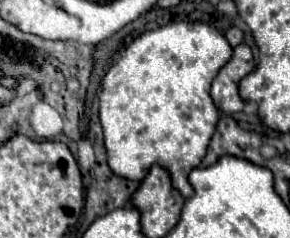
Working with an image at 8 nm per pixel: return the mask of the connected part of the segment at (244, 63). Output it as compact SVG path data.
M240 43L234 47L234 55L222 71L214 77L214 83L210 87L210 97L214 99L214 105L224 113L236 113L242 111L244 101L238 97L238 83L244 75L248 75L254 69L254 55L248 45Z

